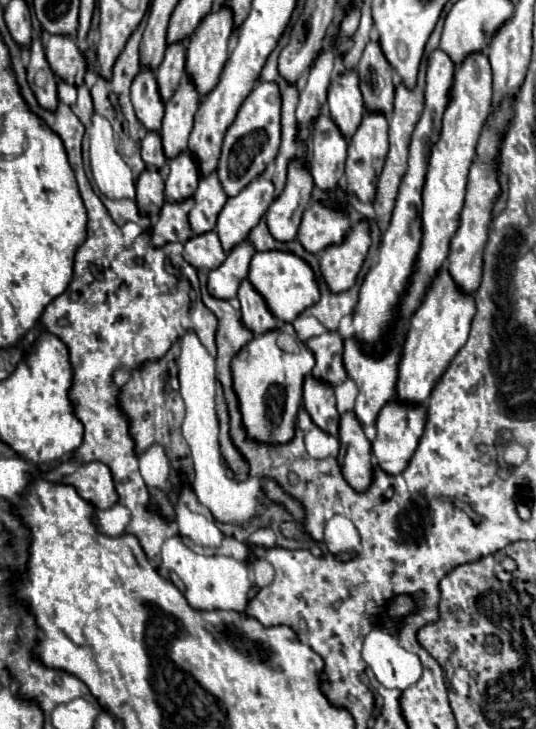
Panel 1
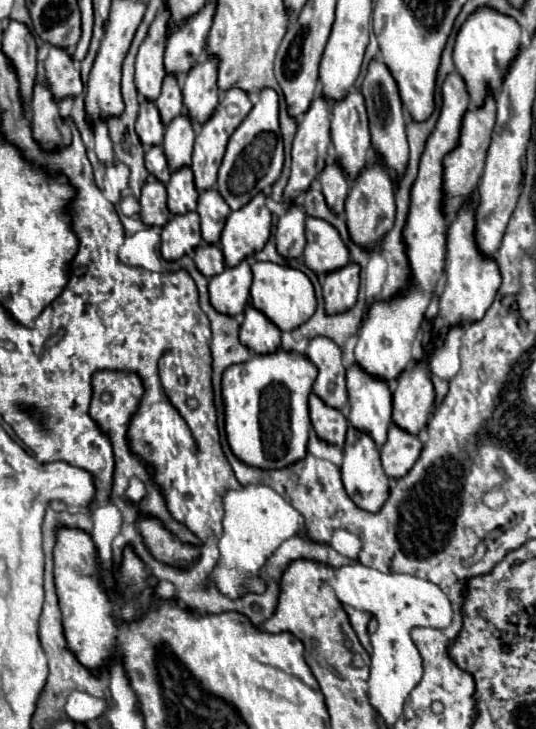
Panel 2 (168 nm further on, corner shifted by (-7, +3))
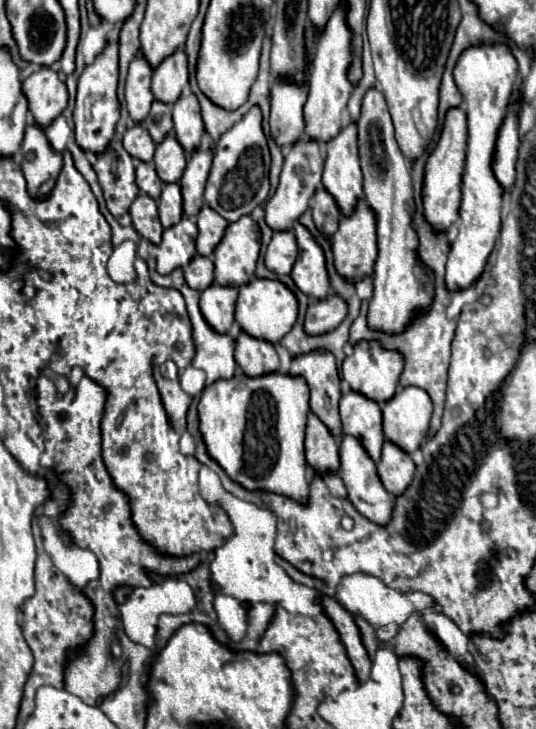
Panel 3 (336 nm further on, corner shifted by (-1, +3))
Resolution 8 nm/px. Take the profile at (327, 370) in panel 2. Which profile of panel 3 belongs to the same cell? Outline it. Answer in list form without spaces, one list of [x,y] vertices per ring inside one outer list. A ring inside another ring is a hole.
[[[315,349],[293,357],[291,375],[303,375],[311,389],[311,411],[331,427],[335,437],[341,435],[339,419],[339,399],[341,399],[341,379],[335,365],[335,357],[327,349]]]

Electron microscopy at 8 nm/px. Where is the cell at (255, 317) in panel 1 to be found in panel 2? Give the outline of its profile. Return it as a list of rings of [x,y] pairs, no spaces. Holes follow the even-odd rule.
[[[249,305],[239,339],[247,349],[263,355],[265,351],[273,351],[273,347],[281,345],[281,331],[261,311]]]

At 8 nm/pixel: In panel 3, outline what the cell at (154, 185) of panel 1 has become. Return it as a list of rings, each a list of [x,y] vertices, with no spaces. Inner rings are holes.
[[[147,193],[137,195],[137,199],[129,207],[129,215],[133,219],[133,227],[137,229],[137,233],[157,245],[161,239],[161,233],[163,233],[163,225],[157,215],[155,199],[149,197]]]

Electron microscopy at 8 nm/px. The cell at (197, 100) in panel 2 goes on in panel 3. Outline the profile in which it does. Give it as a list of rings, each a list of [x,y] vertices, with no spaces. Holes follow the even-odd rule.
[[[193,93],[189,97],[179,97],[171,107],[173,107],[175,137],[179,139],[185,151],[193,151],[195,147],[201,145],[201,139],[205,133],[197,97]]]

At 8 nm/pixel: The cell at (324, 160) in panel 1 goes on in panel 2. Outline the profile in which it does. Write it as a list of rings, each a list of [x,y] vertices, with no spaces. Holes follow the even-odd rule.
[[[337,163],[327,165],[323,173],[319,175],[319,183],[321,183],[321,193],[325,197],[327,207],[335,215],[343,215],[343,205],[349,193],[349,185],[347,185],[347,177],[343,169]]]

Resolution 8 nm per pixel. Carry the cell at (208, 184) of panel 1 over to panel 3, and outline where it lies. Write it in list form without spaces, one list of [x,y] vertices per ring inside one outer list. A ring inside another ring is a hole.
[[[203,203],[201,211],[197,213],[197,227],[199,227],[199,237],[197,237],[197,251],[201,255],[211,257],[213,249],[217,247],[217,243],[221,241],[225,227],[229,223],[217,213],[213,211],[207,203]]]

